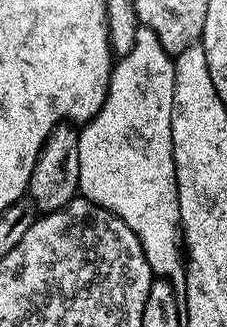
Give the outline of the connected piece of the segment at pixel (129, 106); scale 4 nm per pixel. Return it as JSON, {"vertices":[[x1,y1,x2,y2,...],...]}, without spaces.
{"vertices":[[137,26,134,45,125,55,112,64,112,76,108,78,108,92,102,101,102,109,90,122,79,128,78,181,79,194,94,205,114,213,139,237,146,261,153,276,165,279,176,290,177,299,186,297,186,248,180,229,180,202,176,184,176,166,172,152,172,110,174,109,174,59,162,49,154,29]]}

